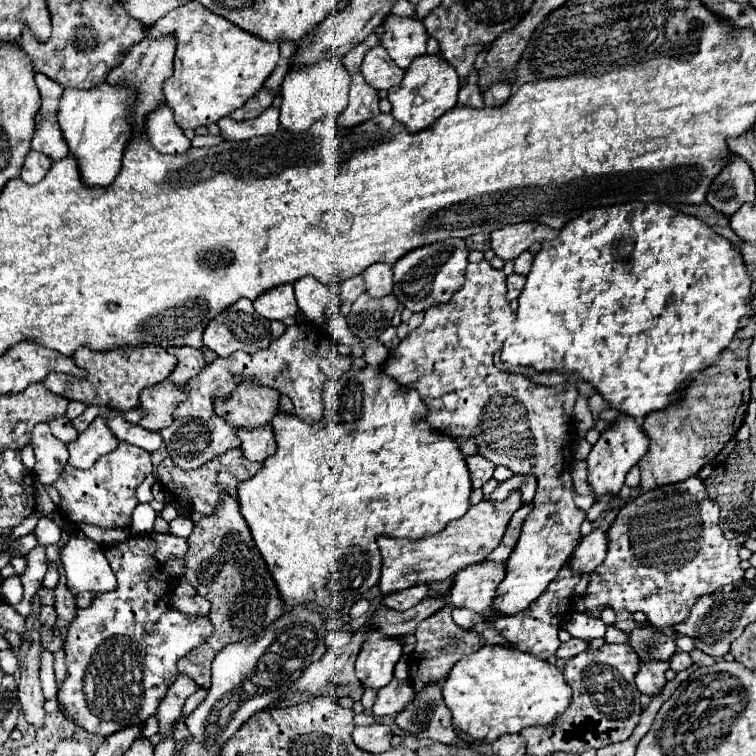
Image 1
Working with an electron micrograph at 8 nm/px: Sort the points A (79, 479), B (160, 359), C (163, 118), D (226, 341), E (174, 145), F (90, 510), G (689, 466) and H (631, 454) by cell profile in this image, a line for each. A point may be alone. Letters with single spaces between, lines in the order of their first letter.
A F
B
C E
D
G
H

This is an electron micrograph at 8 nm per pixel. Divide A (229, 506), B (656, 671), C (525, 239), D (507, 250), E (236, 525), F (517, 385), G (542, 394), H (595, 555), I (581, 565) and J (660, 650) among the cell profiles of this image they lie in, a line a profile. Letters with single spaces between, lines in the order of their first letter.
A E
B
C D
F G
H I
J

